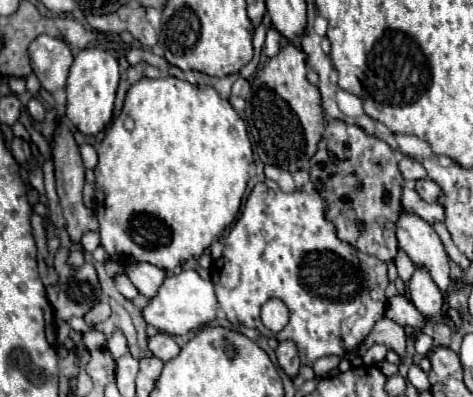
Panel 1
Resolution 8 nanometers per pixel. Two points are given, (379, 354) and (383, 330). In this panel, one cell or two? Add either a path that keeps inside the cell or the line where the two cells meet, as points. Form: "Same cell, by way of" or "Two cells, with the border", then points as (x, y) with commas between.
Two cells, with the border (359, 360), (359, 358), (367, 350), (369, 350), (371, 346), (374, 346), (375, 344), (382, 344), (383, 346), (386, 346), (388, 350)

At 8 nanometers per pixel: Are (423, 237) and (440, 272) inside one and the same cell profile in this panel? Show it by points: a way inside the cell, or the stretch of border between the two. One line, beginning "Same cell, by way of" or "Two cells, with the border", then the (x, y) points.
Same cell, by way of (434, 255)

